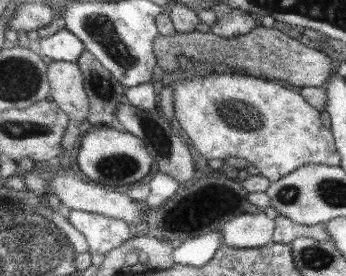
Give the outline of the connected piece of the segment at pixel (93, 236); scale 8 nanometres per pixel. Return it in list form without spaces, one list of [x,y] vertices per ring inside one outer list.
[[[70,210],[67,220],[84,235],[88,254],[108,252],[135,234],[133,227],[126,221],[114,220],[94,212]]]

